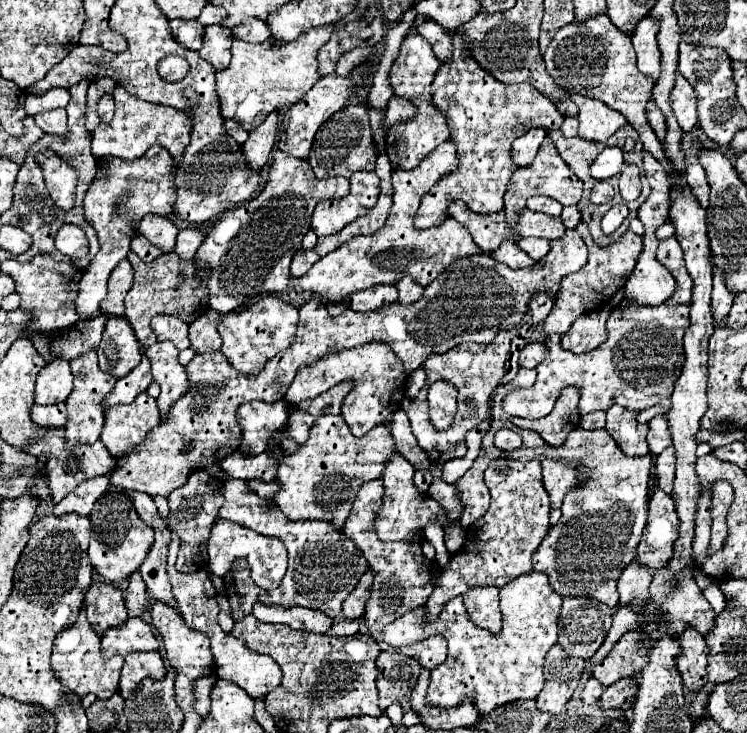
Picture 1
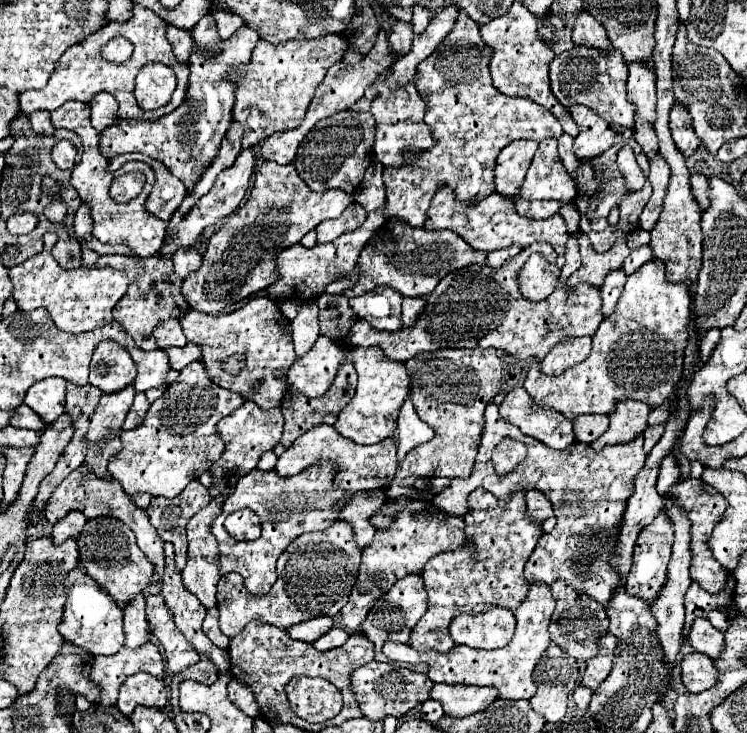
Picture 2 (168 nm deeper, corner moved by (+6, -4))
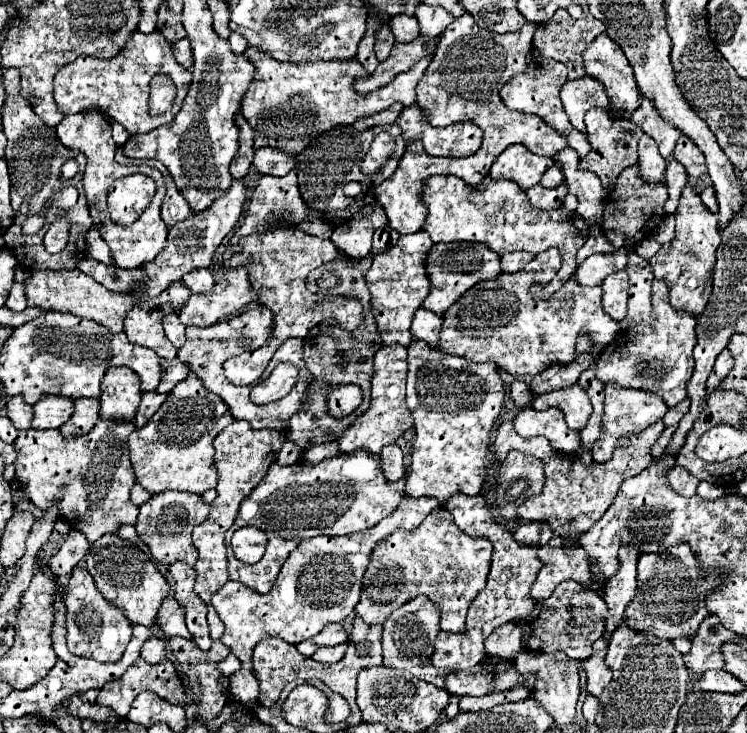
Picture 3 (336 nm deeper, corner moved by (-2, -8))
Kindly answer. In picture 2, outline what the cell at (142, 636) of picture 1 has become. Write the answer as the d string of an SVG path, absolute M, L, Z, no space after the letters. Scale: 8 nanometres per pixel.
M145 643L139 649L123 647L119 653L111 655L111 657L103 657L103 655L93 657L93 665L91 665L89 675L101 691L99 703L105 707L115 705L121 683L129 675L139 673L139 671L145 671L157 679L165 677L165 665L163 665L163 659L161 659L157 645Z

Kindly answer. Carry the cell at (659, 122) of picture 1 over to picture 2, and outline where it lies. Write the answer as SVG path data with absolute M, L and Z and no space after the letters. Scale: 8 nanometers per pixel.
M635 119L635 127L633 127L633 139L643 147L643 153L647 155L647 159L651 161L657 155L657 135L653 125L645 123L645 119Z

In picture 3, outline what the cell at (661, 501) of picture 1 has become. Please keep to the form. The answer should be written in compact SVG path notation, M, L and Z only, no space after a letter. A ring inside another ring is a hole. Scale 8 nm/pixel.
M677 543L667 547L667 553L643 553L637 565L639 589L635 599L625 609L625 619L633 629L653 631L657 637L673 641L679 635L693 637L701 621L709 615L705 609L705 591L721 583L721 573L703 573L695 561L689 543ZM699 575L699 579L697 579ZM699 583L699 591L697 591Z

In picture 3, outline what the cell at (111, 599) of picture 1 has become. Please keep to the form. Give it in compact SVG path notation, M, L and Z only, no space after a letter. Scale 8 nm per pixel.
M79 567L73 569L65 591L65 607L67 607L67 647L71 653L101 663L115 663L123 657L123 651L131 639L131 623L127 621L125 611L119 611L119 607L115 607L101 595L93 577L85 569Z

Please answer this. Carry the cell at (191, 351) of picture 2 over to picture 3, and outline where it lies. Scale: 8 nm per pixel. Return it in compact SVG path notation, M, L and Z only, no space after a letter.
M173 359L173 361L161 361L161 367L165 369L165 379L161 379L161 383L159 383L159 387L157 387L157 391L159 393L169 393L179 381L183 381L189 373L191 373L191 369L189 369L189 365L187 363L183 363L183 361L179 361L179 359Z

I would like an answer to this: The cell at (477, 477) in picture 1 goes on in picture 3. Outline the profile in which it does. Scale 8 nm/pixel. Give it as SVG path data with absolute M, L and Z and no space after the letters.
M503 421L497 429L495 435L495 443L493 443L495 451L495 459L497 464L495 469L499 468L501 462L507 457L507 453L511 449L523 451L527 455L535 455L537 459L543 461L545 467L545 485L543 491L539 495L531 495L523 501L523 505L519 505L517 513L519 517L527 521L544 521L548 523L553 531L554 537L547 544L548 550L554 549L554 552L546 552L546 546L539 548L539 558L543 565L531 587L531 595L535 601L543 601L549 599L553 589L567 579L573 579L577 583L581 583L587 589L593 589L595 585L599 587L599 581L603 581L605 585L605 575L601 571L595 571L591 559L587 557L585 549L581 545L577 545L579 533L584 533L591 529L597 519L603 517L603 513L607 511L607 507L613 503L621 483L627 477L635 477L641 471L645 471L653 457L651 457L651 445L655 443L655 439L661 435L661 431L665 429L665 425L661 421L653 423L651 427L647 427L645 431L641 431L639 435L631 435L629 439L625 439L625 445L617 447L617 451L613 453L613 459L607 463L589 463L585 465L581 461L579 455L575 453L563 453L551 447L551 443L545 437L533 437L533 439L521 439L515 431L511 421Z

